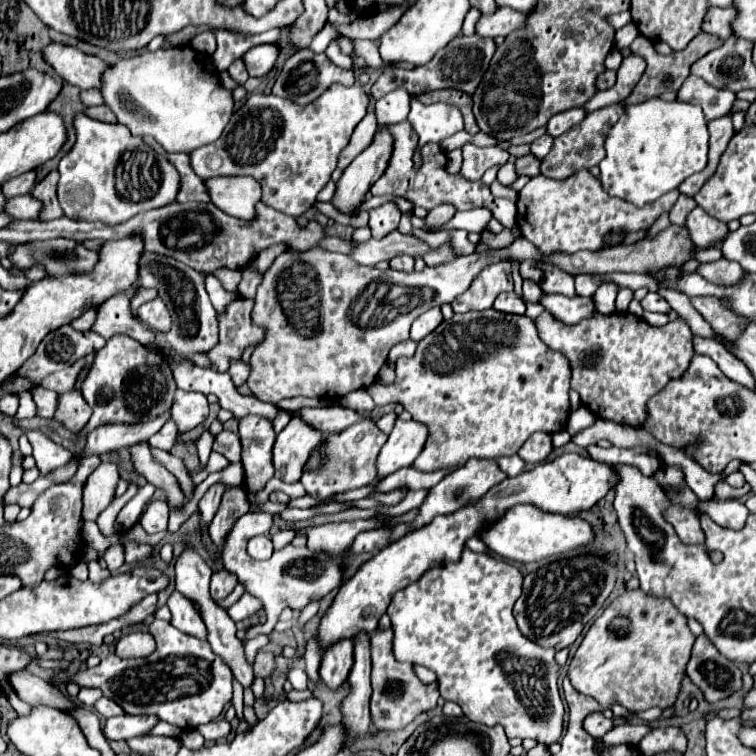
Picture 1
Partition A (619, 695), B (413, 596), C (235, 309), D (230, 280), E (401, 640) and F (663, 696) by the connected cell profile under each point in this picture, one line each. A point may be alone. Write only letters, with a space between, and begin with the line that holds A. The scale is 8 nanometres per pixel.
A F
B E
C
D

